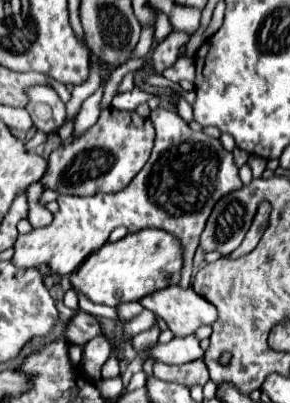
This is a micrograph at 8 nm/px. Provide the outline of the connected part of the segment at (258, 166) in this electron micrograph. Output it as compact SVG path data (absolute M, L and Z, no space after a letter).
M250 155L247 163L251 166L253 178L261 178L266 169L267 160L259 156Z

